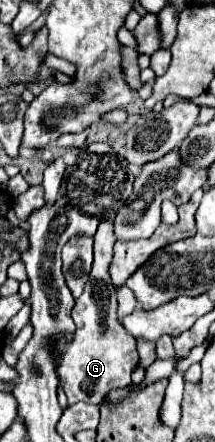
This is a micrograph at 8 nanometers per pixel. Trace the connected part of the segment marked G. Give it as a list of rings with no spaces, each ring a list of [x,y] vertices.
[[[103,219],[95,233],[95,261],[89,275],[89,283],[79,299],[75,299],[73,321],[75,333],[71,341],[55,343],[55,367],[59,381],[63,383],[63,391],[69,399],[69,405],[79,401],[99,405],[111,389],[127,387],[131,383],[131,373],[139,363],[137,343],[117,319],[117,287],[111,283],[109,267],[113,261],[113,221]]]

